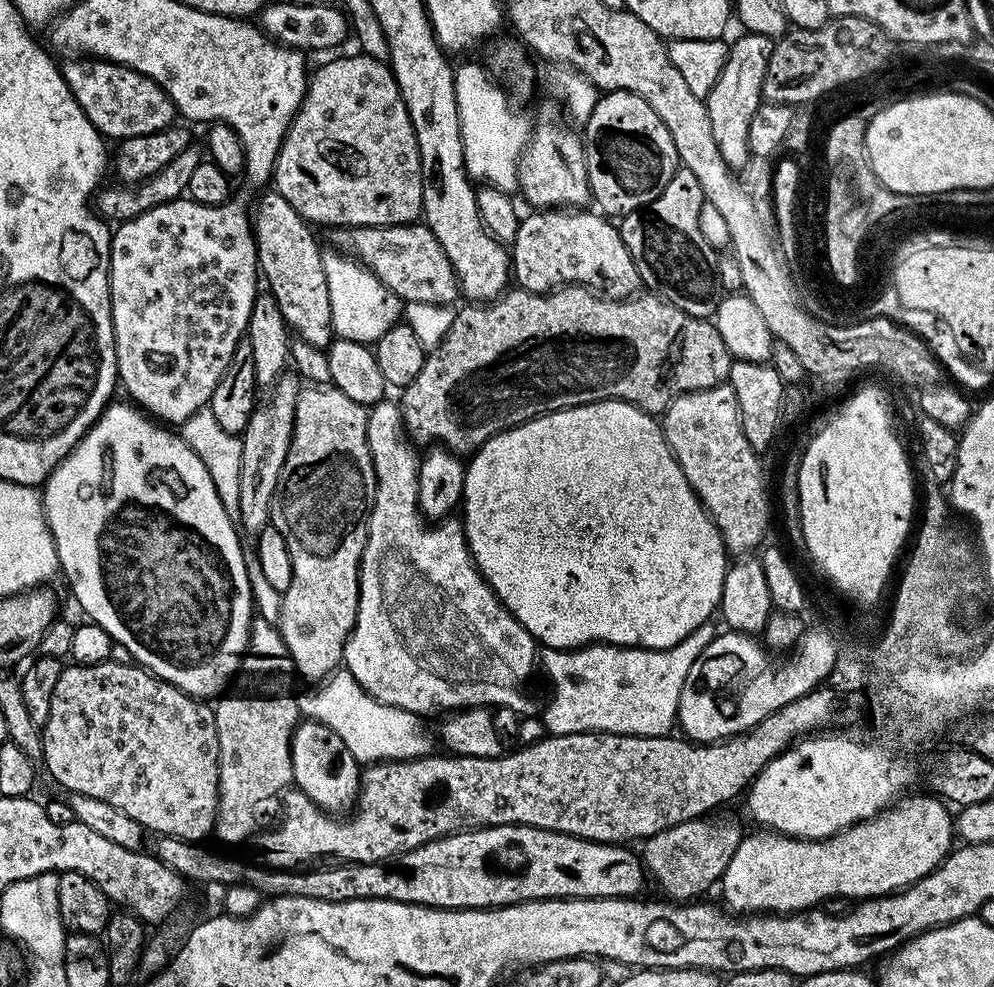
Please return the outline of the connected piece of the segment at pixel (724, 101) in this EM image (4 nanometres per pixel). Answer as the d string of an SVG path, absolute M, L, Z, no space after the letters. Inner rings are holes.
M744 32L736 41L731 41L728 44L726 66L722 66L722 74L718 74L718 82L714 82L714 90L710 90L706 101L718 150L722 150L722 158L726 158L726 162L734 170L740 170L750 160L746 118L761 106L766 66L770 66L773 43L773 37L753 32Z

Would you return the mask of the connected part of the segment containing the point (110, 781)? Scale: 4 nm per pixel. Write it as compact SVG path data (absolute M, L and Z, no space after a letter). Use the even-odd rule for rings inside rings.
M113 658L102 662L101 664L77 664L75 662L69 663L61 670L61 674L58 677L58 682L55 683L54 692L50 695L50 710L49 717L46 718L46 722L42 727L42 735L44 737L44 759L42 761L43 767L48 767L48 772L57 780L58 783L64 787L65 793L77 792L78 794L86 794L90 798L98 798L102 802L110 802L110 806L114 806L117 810L123 810L125 814L130 818L134 818L134 822L140 824L141 829L152 831L152 834L156 836L173 836L174 838L182 838L183 840L191 840L193 842L204 842L213 835L213 828L216 820L216 810L218 807L218 789L220 783L218 782L218 726L216 725L216 709L211 703L203 704L200 700L195 700L192 696L187 696L189 693L183 688L176 688L170 682L165 680L159 680L156 676L146 668L141 668L139 664L135 662L127 662L128 664L119 664L119 659Z

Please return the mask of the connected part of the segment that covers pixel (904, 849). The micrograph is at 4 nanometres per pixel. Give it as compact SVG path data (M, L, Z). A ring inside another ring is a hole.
M927 795L893 803L891 808L885 808L878 815L871 816L868 820L862 820L859 824L853 824L851 828L846 828L843 832L828 837L827 840L797 840L771 830L756 830L753 836L745 835L740 841L738 850L734 850L734 858L730 858L730 866L726 866L722 877L725 900L723 903L736 914L804 914L823 905L820 904L823 900L832 900L835 896L845 896L846 899L852 900L851 902L863 902L871 900L873 896L888 896L891 892L899 892L901 888L907 888L909 884L918 882L923 876L930 874L954 848L954 843L952 844L952 840L954 841L954 816L949 805L935 795Z

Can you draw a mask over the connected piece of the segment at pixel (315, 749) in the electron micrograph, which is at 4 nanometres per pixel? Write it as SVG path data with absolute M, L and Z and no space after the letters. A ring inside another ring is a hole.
M309 719L297 724L292 735L292 784L306 794L310 802L326 812L347 813L355 805L356 795L360 793L361 771L360 761L350 754L342 738L338 738L330 726Z

